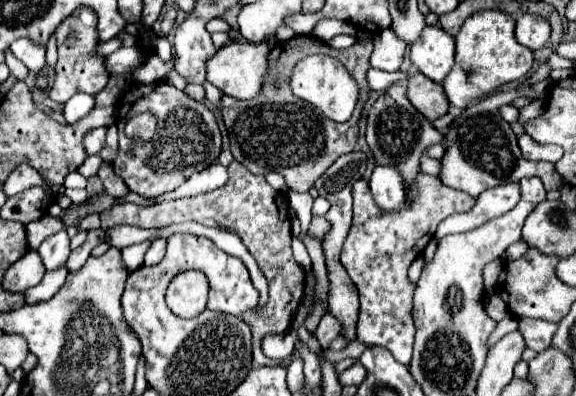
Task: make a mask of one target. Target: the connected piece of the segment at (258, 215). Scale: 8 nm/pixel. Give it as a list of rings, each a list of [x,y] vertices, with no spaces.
[[[232,161],[228,165],[228,183],[220,189],[214,189],[210,193],[200,193],[194,197],[182,197],[182,199],[172,199],[172,201],[162,201],[152,207],[142,207],[134,203],[124,203],[116,205],[112,209],[106,209],[100,213],[102,219],[102,229],[110,229],[116,225],[134,225],[134,227],[168,227],[172,223],[184,223],[184,221],[198,221],[208,227],[220,227],[236,233],[246,249],[252,253],[256,259],[258,267],[268,279],[268,303],[262,309],[248,309],[240,315],[244,323],[250,325],[252,329],[252,363],[254,367],[260,365],[282,365],[288,367],[292,363],[292,355],[278,361],[270,359],[262,353],[260,341],[262,335],[266,333],[282,333],[288,329],[290,319],[294,311],[300,307],[302,297],[304,297],[304,269],[294,261],[292,257],[292,231],[290,231],[290,219],[288,219],[288,209],[286,209],[286,199],[274,191],[262,175],[252,175],[240,161]]]

